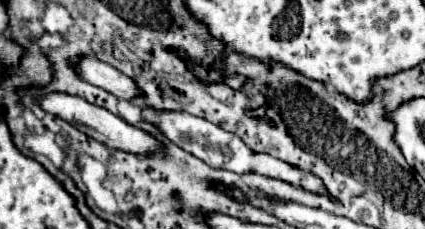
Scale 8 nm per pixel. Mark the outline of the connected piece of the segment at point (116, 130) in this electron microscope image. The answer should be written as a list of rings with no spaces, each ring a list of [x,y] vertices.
[[[50,92],[50,94],[44,94],[38,100],[38,104],[40,104],[40,108],[44,112],[66,120],[68,124],[72,124],[74,128],[78,128],[86,136],[90,136],[90,138],[94,138],[94,140],[110,146],[110,148],[118,148],[118,150],[124,150],[124,152],[134,152],[134,154],[150,154],[150,152],[156,152],[156,148],[160,146],[158,140],[154,140],[144,130],[138,130],[138,128],[126,124],[120,116],[108,112],[106,108],[90,104],[84,98],[78,98],[78,96],[72,96],[72,94],[64,94],[64,92]]]

